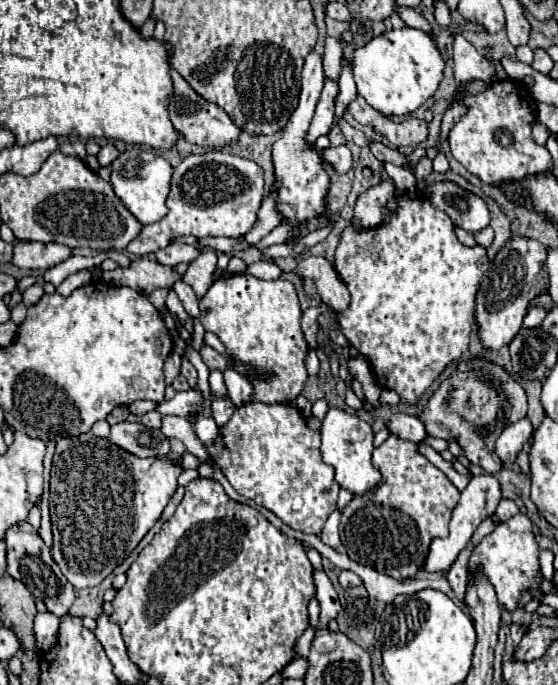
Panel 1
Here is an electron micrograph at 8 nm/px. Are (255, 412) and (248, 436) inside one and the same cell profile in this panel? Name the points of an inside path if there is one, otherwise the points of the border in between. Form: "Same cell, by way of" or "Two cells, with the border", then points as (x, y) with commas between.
Same cell, by way of (252, 424)

